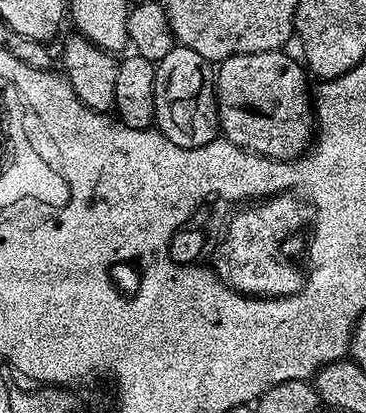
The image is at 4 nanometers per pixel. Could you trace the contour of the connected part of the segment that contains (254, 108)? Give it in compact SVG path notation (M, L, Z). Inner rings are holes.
M288 51L239 54L220 61L215 72L217 118L224 139L272 160L298 159L310 147L315 136L315 116L311 111L311 88L305 81L307 72L300 63L288 56Z

